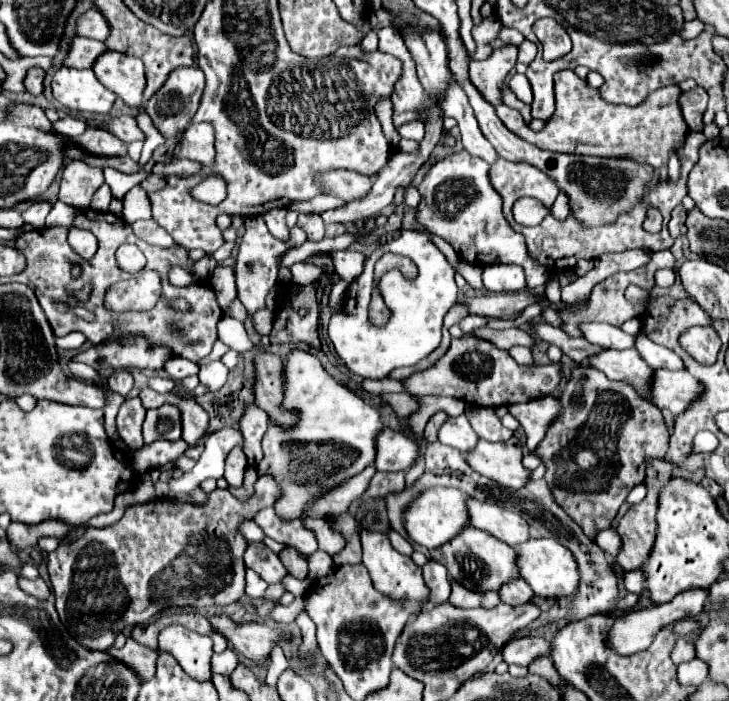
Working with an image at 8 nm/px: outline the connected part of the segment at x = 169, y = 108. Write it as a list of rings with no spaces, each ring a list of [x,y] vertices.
[[[180,67],[178,71],[172,71],[166,79],[166,83],[152,95],[152,99],[146,103],[146,113],[150,115],[154,127],[164,135],[170,147],[178,145],[178,133],[188,127],[190,115],[196,113],[200,97],[204,89],[204,73],[198,67]]]

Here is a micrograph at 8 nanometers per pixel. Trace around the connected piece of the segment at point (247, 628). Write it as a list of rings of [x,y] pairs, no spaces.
[[[214,613],[208,621],[216,633],[222,633],[222,637],[232,641],[234,649],[252,661],[266,661],[272,647],[282,639],[282,633],[262,623],[236,623],[226,613]]]

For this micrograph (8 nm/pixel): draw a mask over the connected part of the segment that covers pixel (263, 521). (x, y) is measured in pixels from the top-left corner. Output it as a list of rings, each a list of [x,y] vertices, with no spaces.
[[[263,509],[259,511],[254,518],[264,533],[268,537],[272,537],[278,543],[286,543],[292,545],[294,549],[302,551],[304,555],[310,555],[316,551],[316,535],[312,531],[306,533],[306,527],[302,525],[302,521],[280,521],[275,514],[270,514],[270,510]]]

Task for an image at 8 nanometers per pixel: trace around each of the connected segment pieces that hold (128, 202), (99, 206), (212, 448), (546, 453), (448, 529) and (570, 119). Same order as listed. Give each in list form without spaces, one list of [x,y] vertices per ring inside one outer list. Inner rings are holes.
[[[134,187],[124,195],[124,209],[120,213],[120,217],[128,223],[134,223],[138,219],[150,219],[150,201],[144,189]]]
[[[104,183],[92,197],[92,205],[96,211],[108,211],[108,205],[110,205],[110,199],[112,199],[112,193],[110,193],[110,187]]]
[[[224,427],[210,433],[204,441],[204,453],[198,463],[179,478],[172,476],[168,482],[169,489],[174,493],[190,493],[204,479],[220,479],[224,475],[224,459],[234,445],[242,445],[242,435],[238,429]]]
[[[588,365],[572,371],[560,403],[564,411],[550,425],[536,455],[546,467],[544,479],[556,503],[594,541],[600,529],[612,525],[630,489],[644,481],[646,459],[664,459],[670,433],[656,405],[648,405],[628,383],[610,381]]]
[[[428,487],[426,491],[418,493],[414,501],[408,503],[408,507],[404,509],[404,529],[408,533],[408,537],[418,543],[424,545],[428,549],[436,549],[442,543],[450,541],[454,535],[458,535],[462,531],[462,527],[466,527],[468,517],[466,517],[466,495],[458,489],[446,489],[446,487]]]
[[[558,71],[554,75],[554,93],[556,110],[546,121],[542,131],[532,131],[524,125],[522,115],[516,109],[500,103],[496,113],[500,121],[518,137],[530,141],[536,147],[558,151],[558,153],[576,153],[576,155],[592,155],[592,157],[614,157],[614,159],[634,159],[642,165],[662,167],[668,163],[670,149],[678,149],[686,131],[686,123],[682,119],[678,107],[678,95],[682,93],[678,85],[662,87],[646,97],[638,107],[612,105],[602,99],[600,91],[588,87],[585,79],[576,77],[574,71]]]

